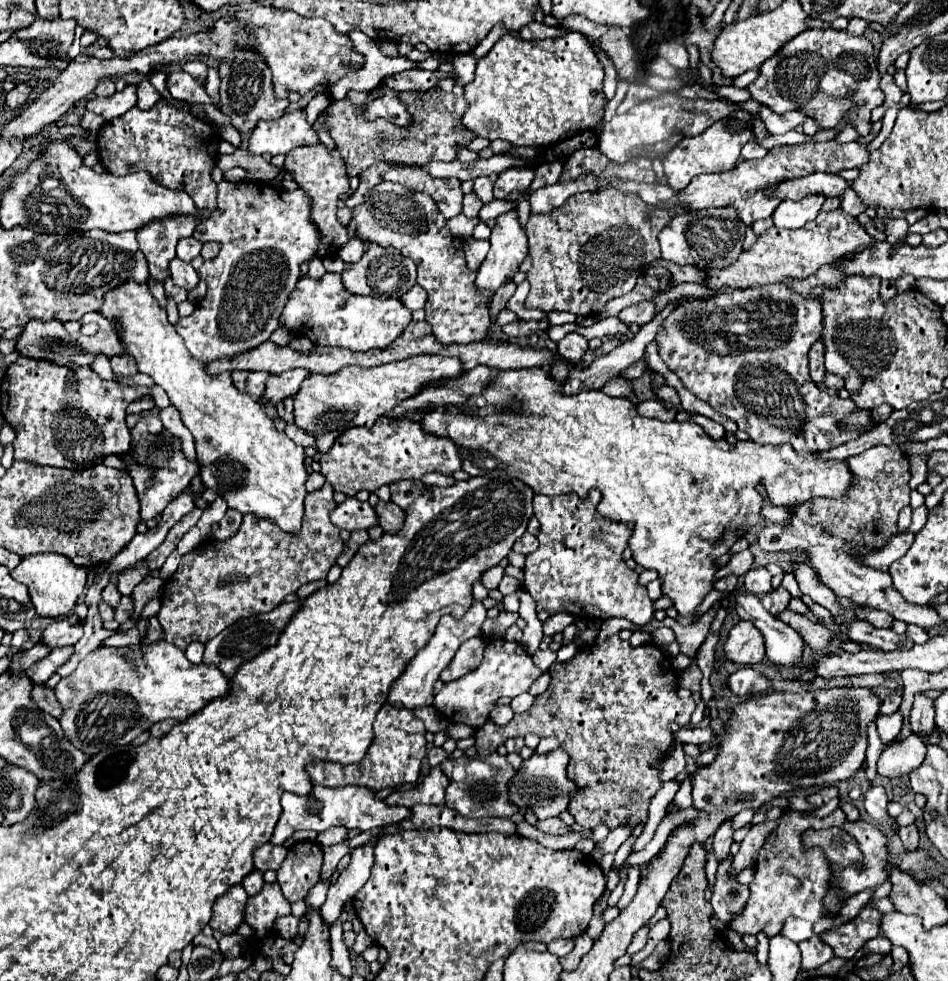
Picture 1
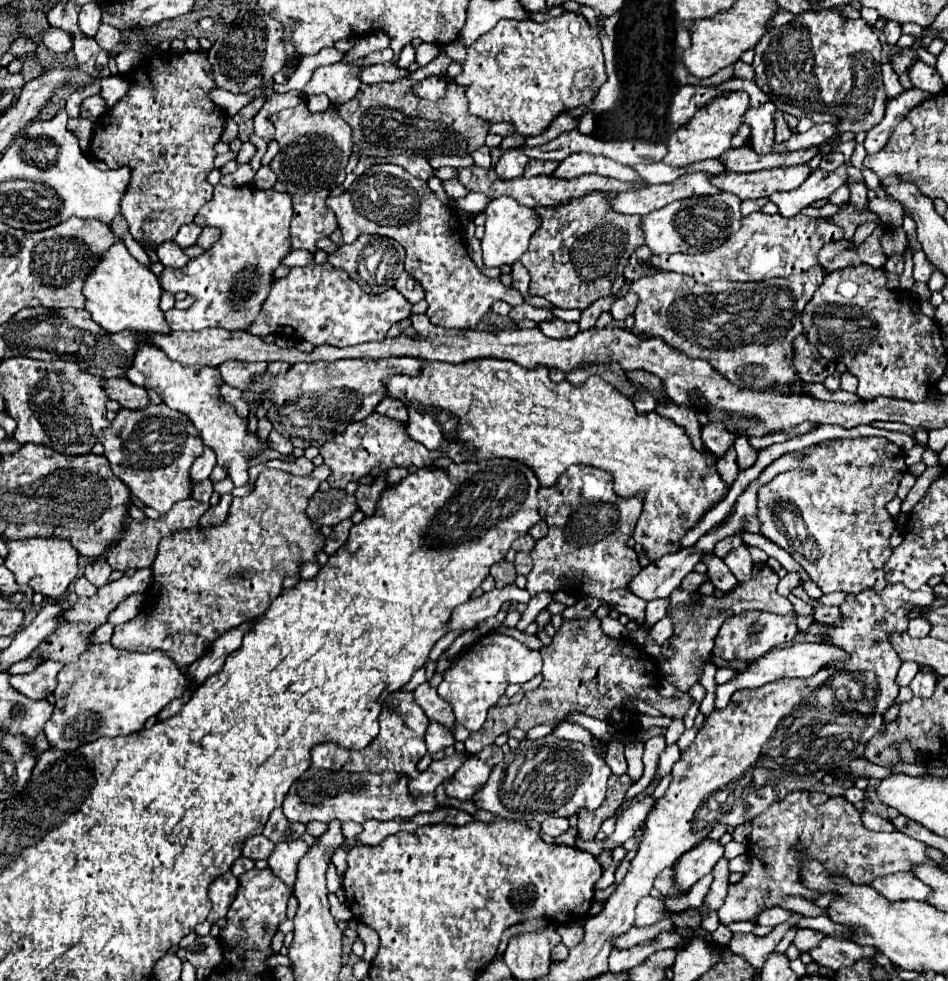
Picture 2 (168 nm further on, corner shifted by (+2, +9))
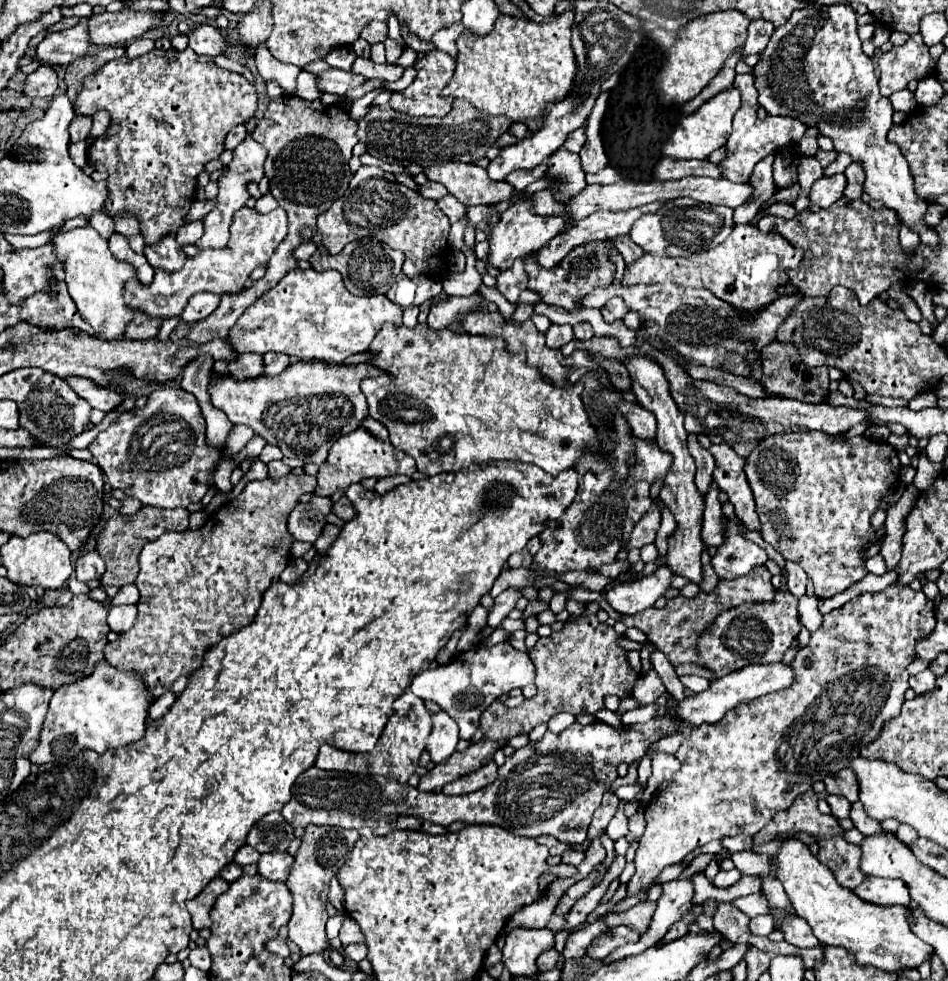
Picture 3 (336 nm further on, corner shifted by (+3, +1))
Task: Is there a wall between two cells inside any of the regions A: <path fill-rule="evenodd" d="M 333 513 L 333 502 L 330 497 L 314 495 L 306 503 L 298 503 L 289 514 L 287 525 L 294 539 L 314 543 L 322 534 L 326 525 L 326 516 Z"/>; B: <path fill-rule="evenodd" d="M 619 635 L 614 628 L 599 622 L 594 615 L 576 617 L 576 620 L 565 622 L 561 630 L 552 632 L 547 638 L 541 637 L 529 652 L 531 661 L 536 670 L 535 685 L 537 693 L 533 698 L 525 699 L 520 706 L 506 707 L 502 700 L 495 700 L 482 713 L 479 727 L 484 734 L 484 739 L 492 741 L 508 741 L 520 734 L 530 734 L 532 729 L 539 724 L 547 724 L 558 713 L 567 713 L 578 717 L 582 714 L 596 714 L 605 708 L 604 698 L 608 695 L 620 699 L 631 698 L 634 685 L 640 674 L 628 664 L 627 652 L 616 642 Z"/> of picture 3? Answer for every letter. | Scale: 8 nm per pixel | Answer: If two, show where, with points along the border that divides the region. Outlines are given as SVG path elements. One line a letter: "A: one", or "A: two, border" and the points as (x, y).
A: one
B: one

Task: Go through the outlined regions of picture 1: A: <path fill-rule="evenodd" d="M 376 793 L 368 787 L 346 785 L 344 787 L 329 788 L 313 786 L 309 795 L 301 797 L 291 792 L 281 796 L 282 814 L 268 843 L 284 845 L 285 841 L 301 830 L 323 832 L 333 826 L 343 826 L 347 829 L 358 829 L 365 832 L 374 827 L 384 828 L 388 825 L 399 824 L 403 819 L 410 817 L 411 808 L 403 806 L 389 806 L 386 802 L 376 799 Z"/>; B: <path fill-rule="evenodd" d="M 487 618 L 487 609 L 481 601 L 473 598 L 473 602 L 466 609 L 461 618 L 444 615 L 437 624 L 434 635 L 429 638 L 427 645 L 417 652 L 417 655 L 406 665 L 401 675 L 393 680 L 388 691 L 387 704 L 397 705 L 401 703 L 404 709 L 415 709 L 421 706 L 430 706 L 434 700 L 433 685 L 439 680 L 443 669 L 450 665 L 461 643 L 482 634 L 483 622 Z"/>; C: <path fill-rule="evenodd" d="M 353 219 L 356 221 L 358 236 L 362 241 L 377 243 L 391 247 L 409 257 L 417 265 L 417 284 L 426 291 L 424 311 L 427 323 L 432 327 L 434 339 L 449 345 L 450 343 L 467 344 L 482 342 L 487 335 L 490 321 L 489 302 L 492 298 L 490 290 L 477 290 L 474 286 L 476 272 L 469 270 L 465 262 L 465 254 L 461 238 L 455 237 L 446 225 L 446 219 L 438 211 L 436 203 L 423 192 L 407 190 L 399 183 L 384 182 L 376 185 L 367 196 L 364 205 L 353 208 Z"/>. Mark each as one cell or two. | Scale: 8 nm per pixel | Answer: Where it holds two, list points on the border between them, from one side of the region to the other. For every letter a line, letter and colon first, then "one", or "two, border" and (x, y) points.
A: one
B: one
C: one

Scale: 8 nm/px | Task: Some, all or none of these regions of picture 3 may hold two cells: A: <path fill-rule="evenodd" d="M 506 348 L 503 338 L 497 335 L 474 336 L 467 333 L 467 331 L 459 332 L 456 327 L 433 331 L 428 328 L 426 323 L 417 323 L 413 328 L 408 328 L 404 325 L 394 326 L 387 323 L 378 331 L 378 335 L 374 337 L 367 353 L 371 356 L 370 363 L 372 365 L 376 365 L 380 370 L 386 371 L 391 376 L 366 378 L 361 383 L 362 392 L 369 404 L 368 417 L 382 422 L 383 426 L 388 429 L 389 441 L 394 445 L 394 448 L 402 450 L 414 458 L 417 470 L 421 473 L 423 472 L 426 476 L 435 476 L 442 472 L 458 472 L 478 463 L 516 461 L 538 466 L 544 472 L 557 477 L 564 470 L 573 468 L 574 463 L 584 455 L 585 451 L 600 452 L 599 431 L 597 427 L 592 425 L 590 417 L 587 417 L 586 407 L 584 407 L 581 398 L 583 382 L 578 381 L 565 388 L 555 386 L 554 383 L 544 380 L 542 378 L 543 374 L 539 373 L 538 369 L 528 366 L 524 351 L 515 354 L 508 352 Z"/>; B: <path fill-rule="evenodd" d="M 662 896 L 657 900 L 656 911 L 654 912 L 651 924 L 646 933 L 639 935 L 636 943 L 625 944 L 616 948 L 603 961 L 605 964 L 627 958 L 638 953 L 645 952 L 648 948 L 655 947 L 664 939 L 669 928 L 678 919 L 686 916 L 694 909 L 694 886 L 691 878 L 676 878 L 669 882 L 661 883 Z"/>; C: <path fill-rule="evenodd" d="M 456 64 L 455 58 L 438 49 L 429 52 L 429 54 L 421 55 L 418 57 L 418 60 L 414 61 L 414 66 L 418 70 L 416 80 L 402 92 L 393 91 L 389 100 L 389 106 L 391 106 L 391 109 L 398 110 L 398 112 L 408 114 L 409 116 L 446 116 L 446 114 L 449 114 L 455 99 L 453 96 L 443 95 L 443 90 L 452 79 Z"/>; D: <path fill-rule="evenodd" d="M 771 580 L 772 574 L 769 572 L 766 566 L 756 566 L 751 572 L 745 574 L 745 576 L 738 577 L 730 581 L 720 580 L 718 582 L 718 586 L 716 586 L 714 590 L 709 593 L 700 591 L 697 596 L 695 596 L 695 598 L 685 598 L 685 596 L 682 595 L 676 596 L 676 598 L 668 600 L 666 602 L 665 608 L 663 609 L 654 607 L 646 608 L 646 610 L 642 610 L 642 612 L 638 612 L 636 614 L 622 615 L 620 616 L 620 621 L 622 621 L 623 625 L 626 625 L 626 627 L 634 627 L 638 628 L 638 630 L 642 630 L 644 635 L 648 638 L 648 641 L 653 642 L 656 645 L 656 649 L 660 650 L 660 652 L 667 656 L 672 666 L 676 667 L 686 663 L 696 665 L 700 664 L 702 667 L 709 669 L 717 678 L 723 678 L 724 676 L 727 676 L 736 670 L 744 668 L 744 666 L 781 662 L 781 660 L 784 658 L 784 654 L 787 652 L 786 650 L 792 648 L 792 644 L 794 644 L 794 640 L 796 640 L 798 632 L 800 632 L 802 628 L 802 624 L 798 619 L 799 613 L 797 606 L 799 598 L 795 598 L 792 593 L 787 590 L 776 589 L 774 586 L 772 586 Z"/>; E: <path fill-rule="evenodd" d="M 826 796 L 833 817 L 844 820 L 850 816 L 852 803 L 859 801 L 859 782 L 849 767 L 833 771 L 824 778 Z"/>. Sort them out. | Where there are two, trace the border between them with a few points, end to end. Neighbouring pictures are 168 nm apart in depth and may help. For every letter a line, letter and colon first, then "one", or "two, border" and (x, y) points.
A: one
B: one
C: one
D: two, border (777, 589), (769, 602), (745, 602), (722, 611), (698, 636), (696, 646), (700, 663)
E: two, border (829, 795), (841, 794), (851, 803)

